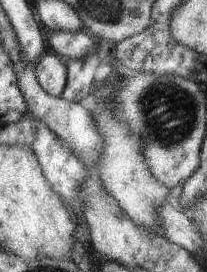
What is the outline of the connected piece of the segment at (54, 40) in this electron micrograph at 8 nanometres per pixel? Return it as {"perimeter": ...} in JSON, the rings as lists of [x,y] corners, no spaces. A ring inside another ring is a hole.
{"perimeter":[[[46,30],[48,34],[47,46],[52,46],[54,50],[63,59],[72,60],[72,58],[86,58],[90,52],[98,52],[98,44],[94,43],[94,36],[87,30],[70,34],[70,32],[52,32]]]}

